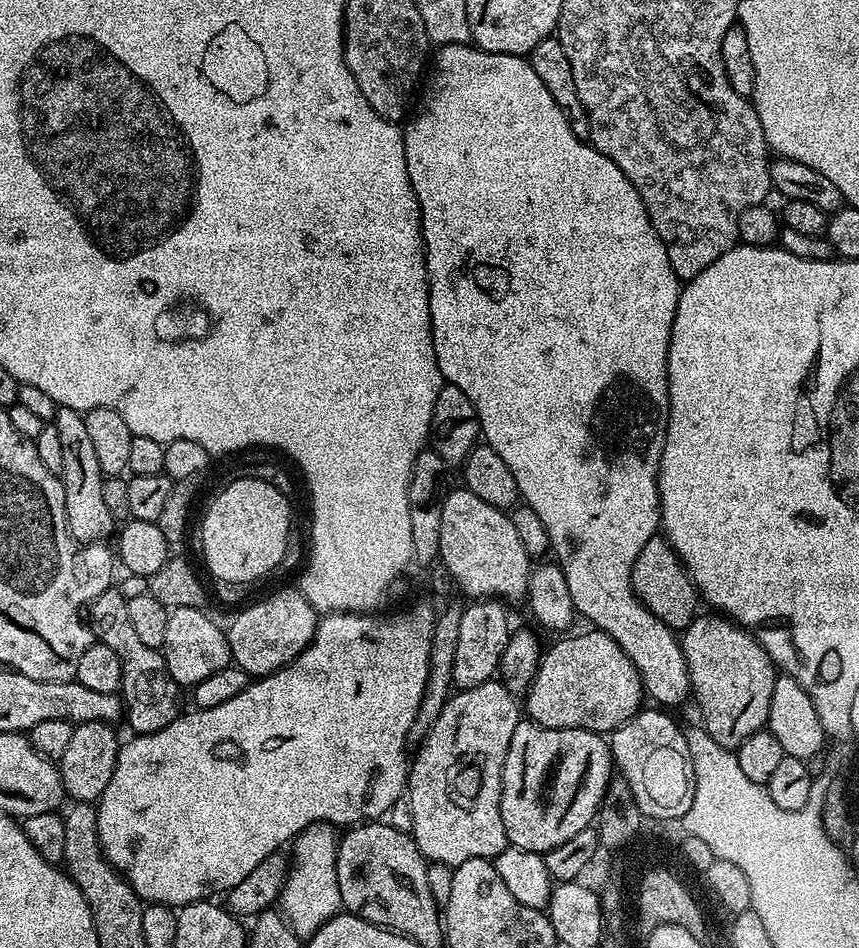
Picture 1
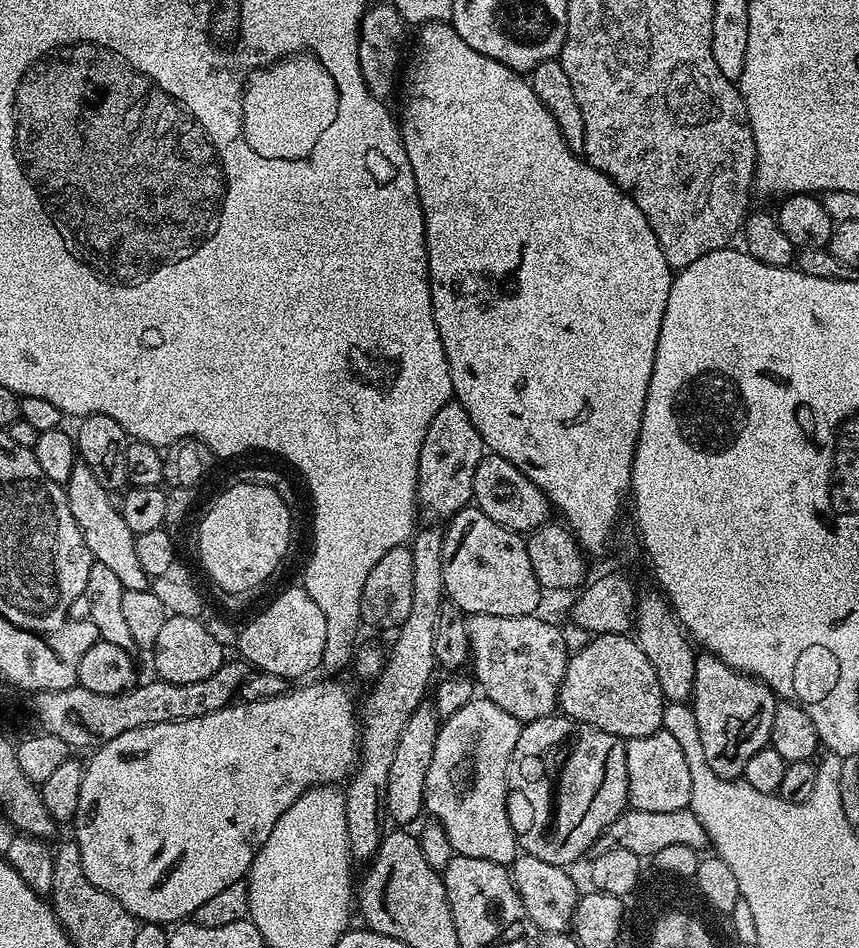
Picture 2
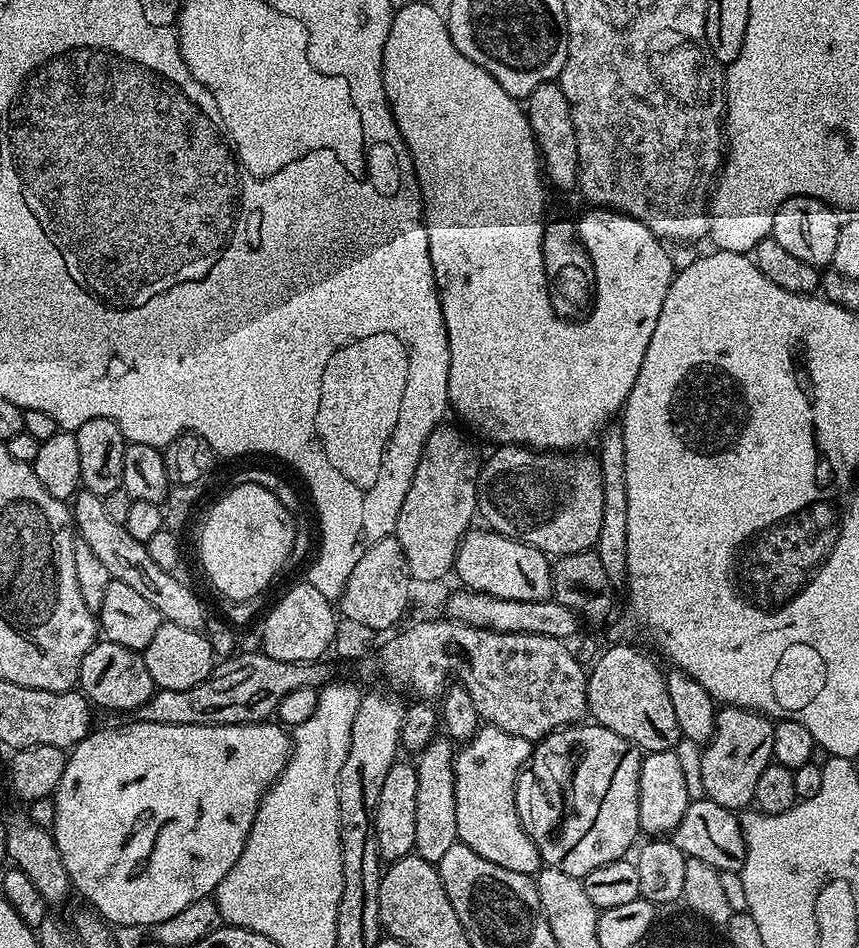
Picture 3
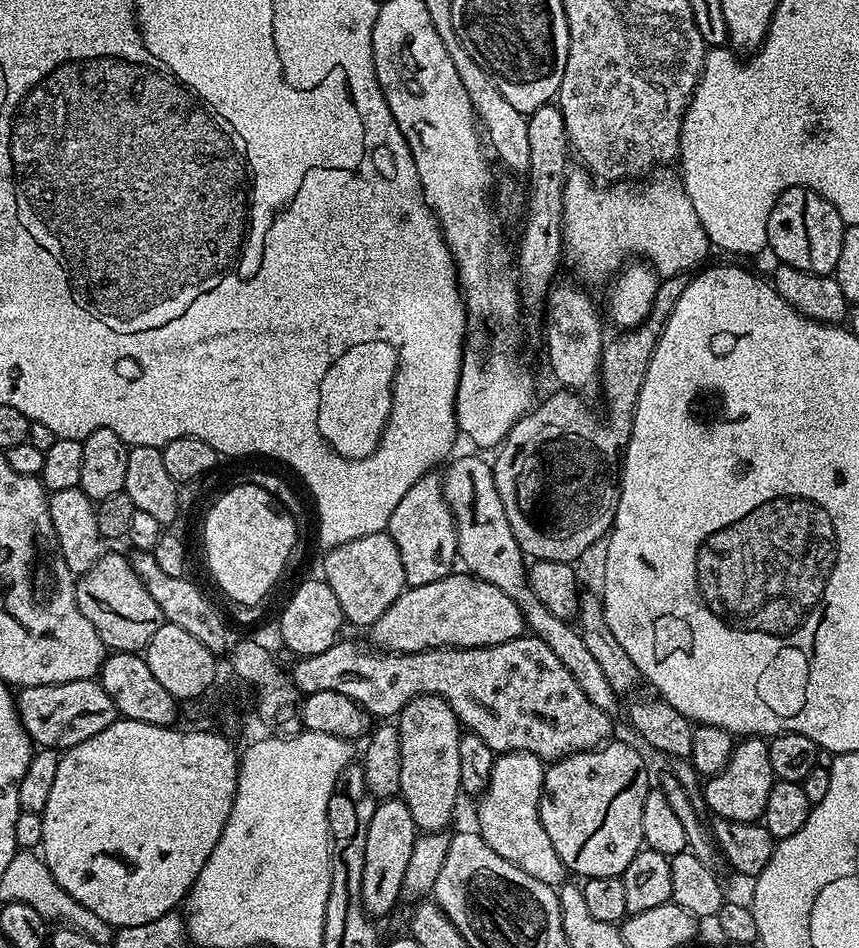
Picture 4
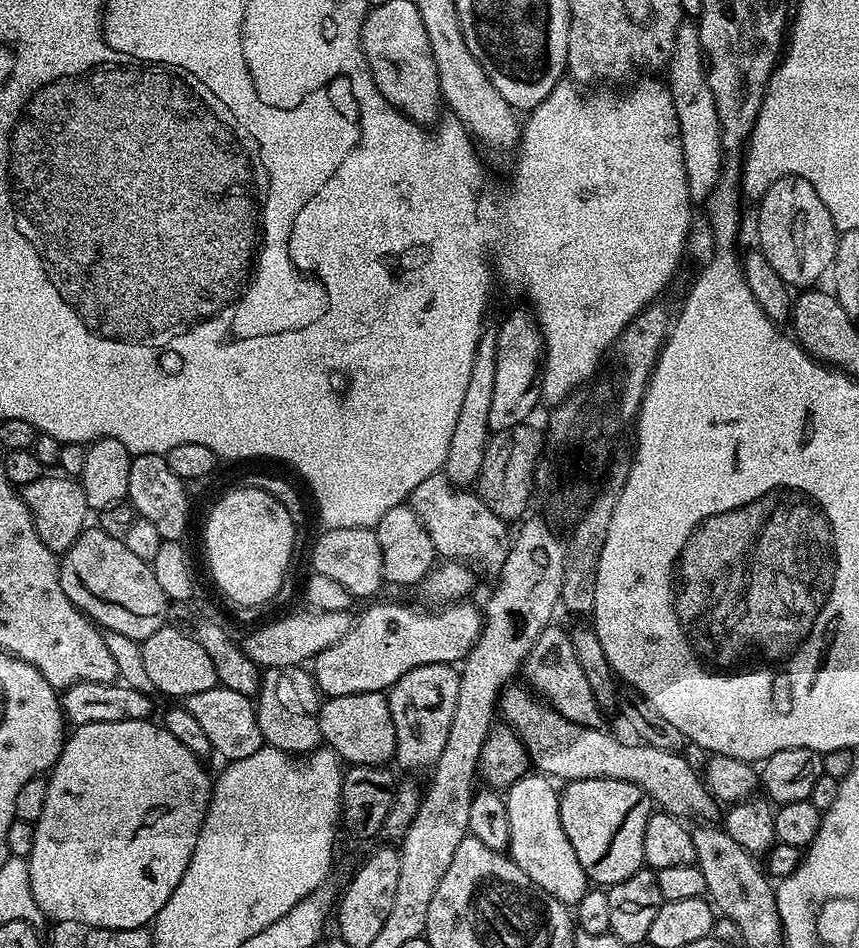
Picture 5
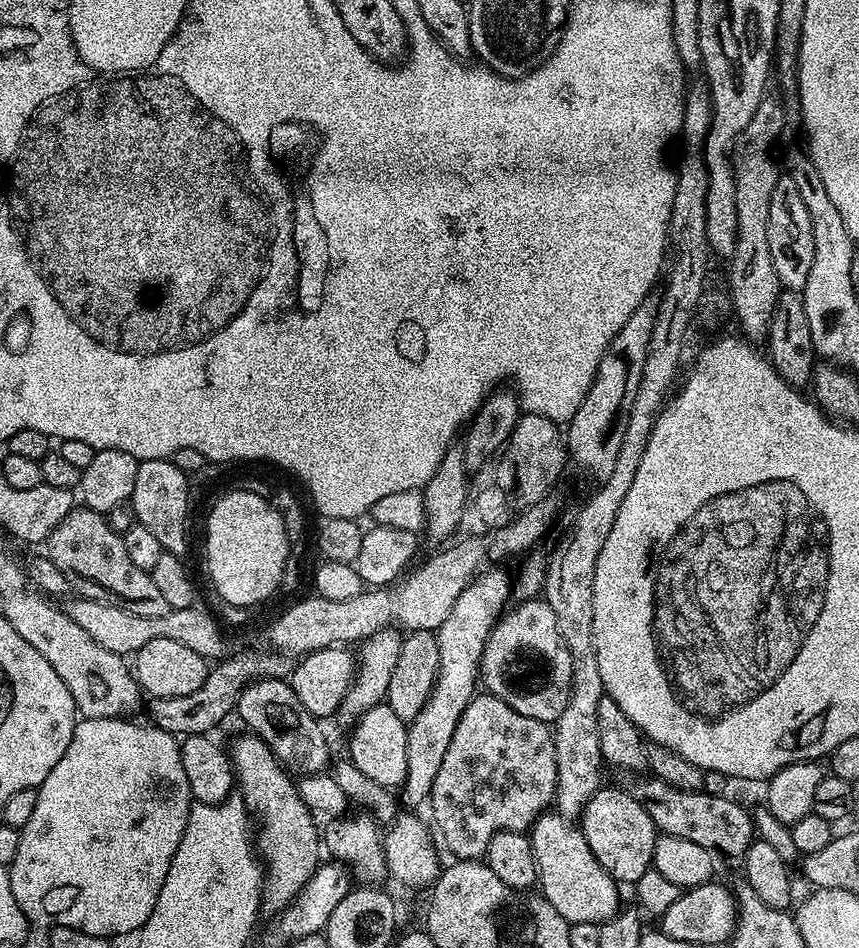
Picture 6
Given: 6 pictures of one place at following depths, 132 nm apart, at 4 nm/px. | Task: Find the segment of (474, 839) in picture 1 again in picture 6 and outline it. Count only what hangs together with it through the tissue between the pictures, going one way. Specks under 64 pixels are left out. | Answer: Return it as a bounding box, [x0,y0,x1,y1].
[530,810,622,925]

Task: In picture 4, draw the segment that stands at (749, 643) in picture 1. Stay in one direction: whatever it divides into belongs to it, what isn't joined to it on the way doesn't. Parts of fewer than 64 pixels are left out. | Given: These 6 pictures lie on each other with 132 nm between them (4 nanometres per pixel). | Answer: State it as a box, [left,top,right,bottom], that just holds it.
[704,738,774,824]

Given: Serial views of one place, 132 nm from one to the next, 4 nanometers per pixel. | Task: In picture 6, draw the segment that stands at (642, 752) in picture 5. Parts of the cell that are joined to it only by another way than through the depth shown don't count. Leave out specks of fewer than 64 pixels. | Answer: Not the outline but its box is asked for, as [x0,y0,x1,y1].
[630,778,754,862]

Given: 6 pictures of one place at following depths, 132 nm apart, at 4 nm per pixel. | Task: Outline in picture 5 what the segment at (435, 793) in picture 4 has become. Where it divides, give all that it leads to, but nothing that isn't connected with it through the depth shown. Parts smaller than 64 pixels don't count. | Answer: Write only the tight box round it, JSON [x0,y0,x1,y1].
[386,664,460,772]

